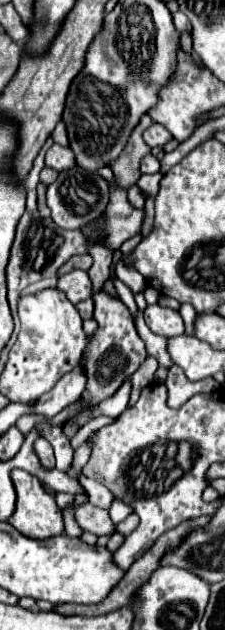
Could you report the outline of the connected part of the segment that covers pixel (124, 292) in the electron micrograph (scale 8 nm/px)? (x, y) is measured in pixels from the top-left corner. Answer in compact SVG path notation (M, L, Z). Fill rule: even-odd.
M112 274L110 275L110 280L113 282L119 298L127 305L135 319L138 307L133 292L119 278L112 276Z

